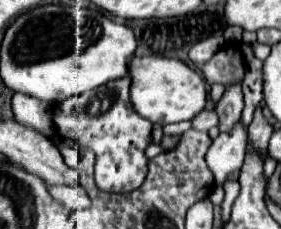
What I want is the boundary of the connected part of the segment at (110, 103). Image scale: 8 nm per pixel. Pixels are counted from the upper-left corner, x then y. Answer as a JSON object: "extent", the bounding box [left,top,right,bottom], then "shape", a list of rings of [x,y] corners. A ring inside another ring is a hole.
{"extent":[53,78,153,192],"shape":[[[119,78],[91,92],[67,98],[53,108],[53,124],[63,138],[71,138],[95,152],[95,184],[105,192],[133,192],[147,176],[145,148],[151,144],[153,124],[141,118],[129,102],[131,80]]]}

